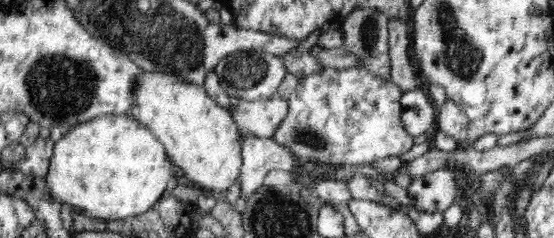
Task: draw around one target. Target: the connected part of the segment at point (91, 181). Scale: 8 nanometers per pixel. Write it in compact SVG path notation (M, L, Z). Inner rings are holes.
M129 112L122 115L110 114L98 116L97 118L85 121L81 124L75 124L70 127L62 137L55 142L52 147L52 157L49 161L49 171L45 176L46 188L53 199L64 203L67 206L73 206L76 210L86 216L86 218L120 221L126 217L135 217L150 210L162 198L164 190L168 187L168 181L173 177L172 162L167 154L164 144L150 131L145 125L142 125Z

